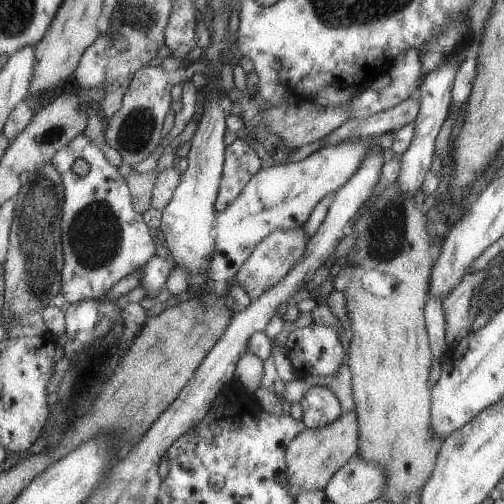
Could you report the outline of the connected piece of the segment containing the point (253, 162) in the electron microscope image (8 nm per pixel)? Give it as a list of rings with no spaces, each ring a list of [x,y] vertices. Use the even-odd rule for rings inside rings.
[[[235,138],[231,144],[225,146],[214,210],[221,211],[229,202],[233,202],[239,190],[247,185],[259,168],[260,160],[245,140]]]

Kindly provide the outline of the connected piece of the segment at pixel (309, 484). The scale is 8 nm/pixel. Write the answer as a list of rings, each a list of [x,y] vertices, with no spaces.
[[[355,410],[341,412],[331,424],[320,428],[304,427],[288,443],[285,450],[285,465],[289,490],[322,490],[327,487],[331,476],[340,469],[348,459],[355,458],[358,452],[359,432]]]

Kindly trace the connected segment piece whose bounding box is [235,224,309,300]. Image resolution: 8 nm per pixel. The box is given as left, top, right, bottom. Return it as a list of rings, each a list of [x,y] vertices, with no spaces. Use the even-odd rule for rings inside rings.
[[[304,224],[297,226],[294,230],[277,228],[253,246],[253,251],[235,274],[235,283],[250,300],[255,300],[257,296],[261,296],[271,286],[279,283],[281,278],[291,270],[293,264],[301,258],[301,254],[305,252],[305,246],[307,246],[309,240],[309,237],[304,234],[303,226]]]

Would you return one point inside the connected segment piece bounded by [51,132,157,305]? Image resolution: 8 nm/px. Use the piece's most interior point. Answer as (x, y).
(102, 239)

